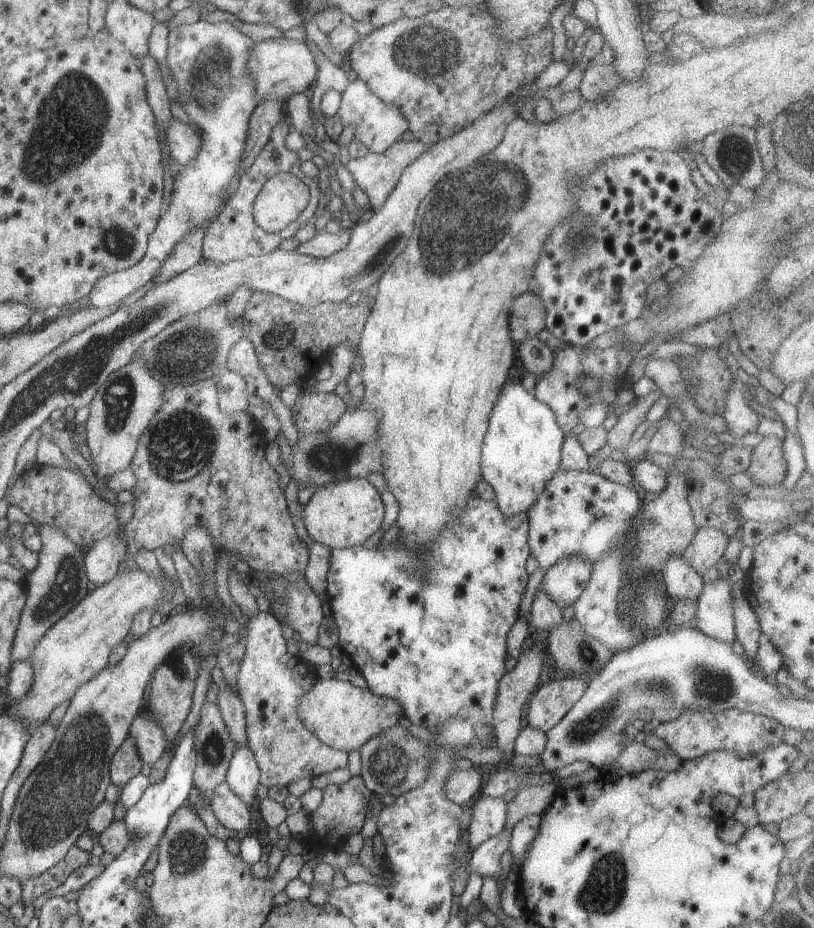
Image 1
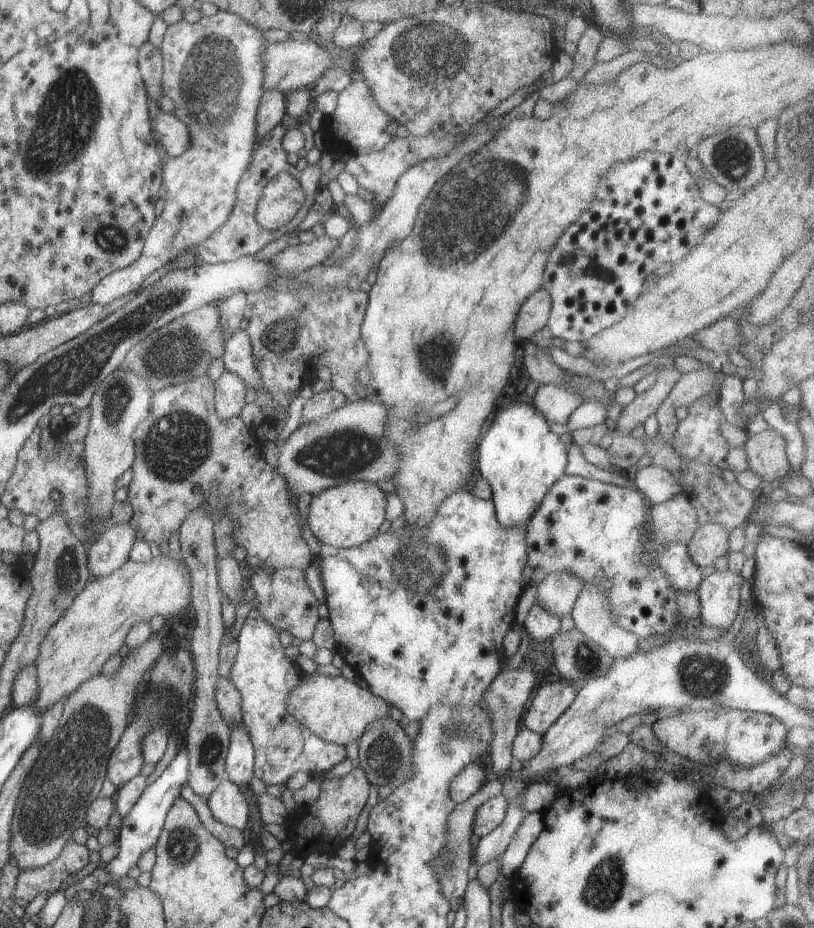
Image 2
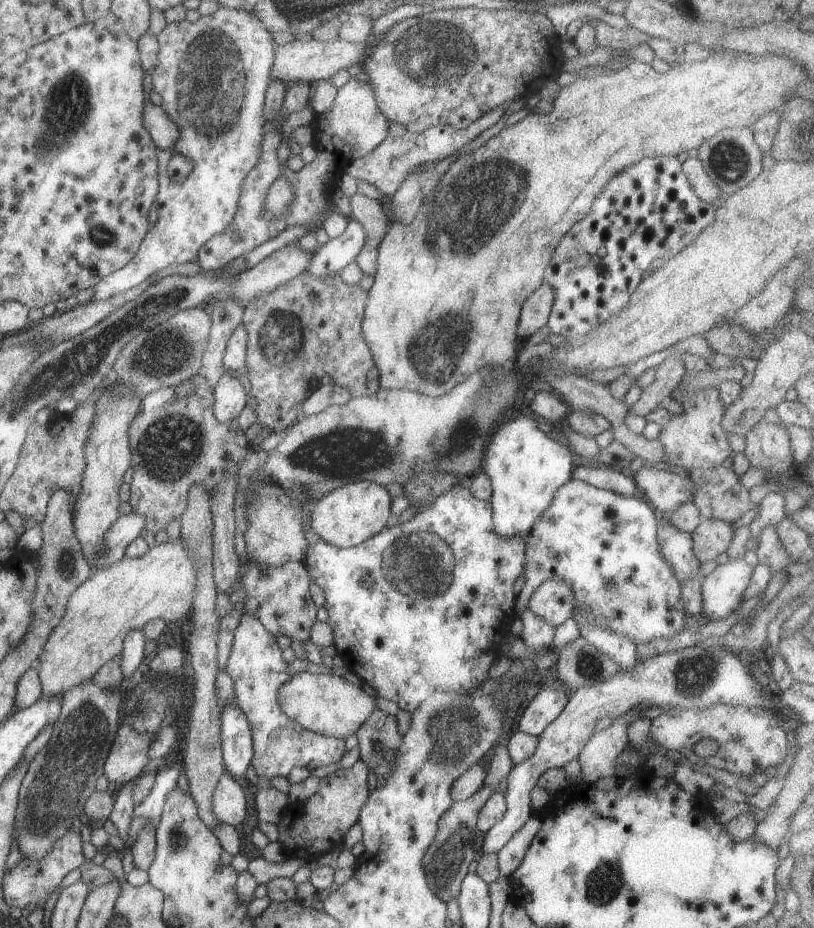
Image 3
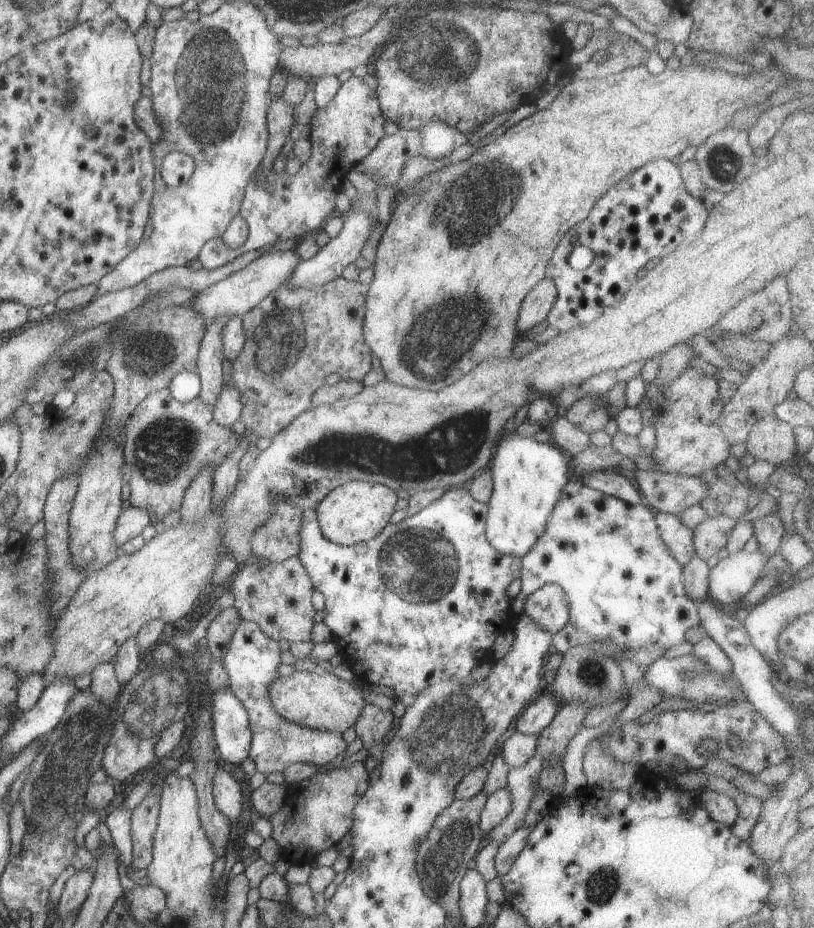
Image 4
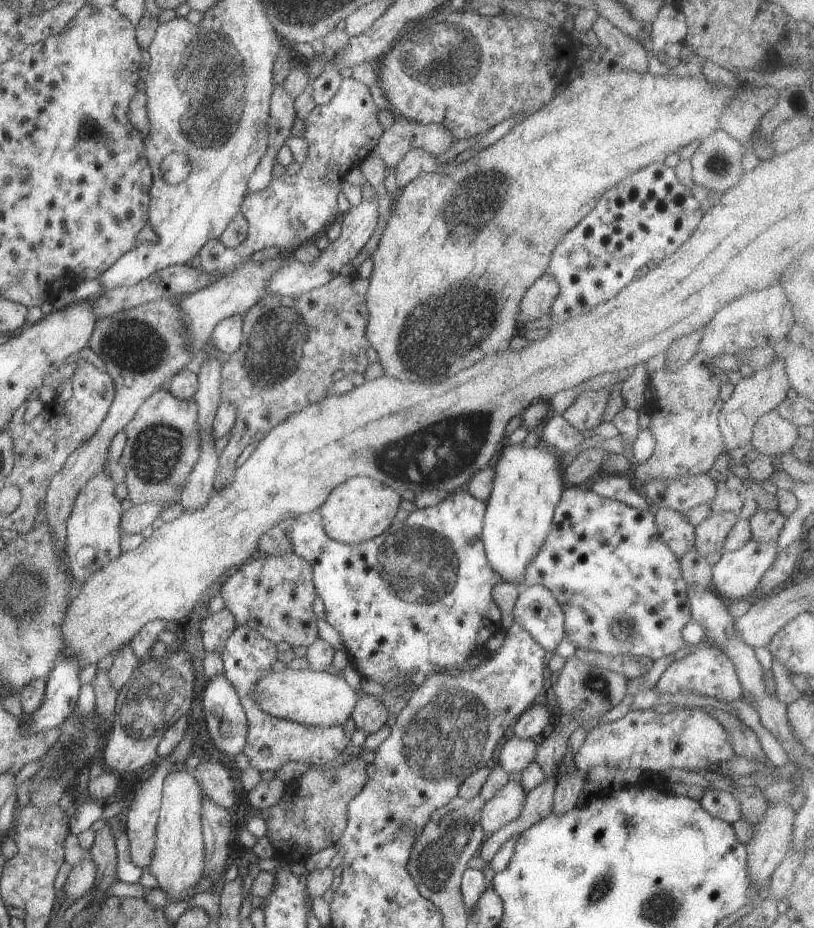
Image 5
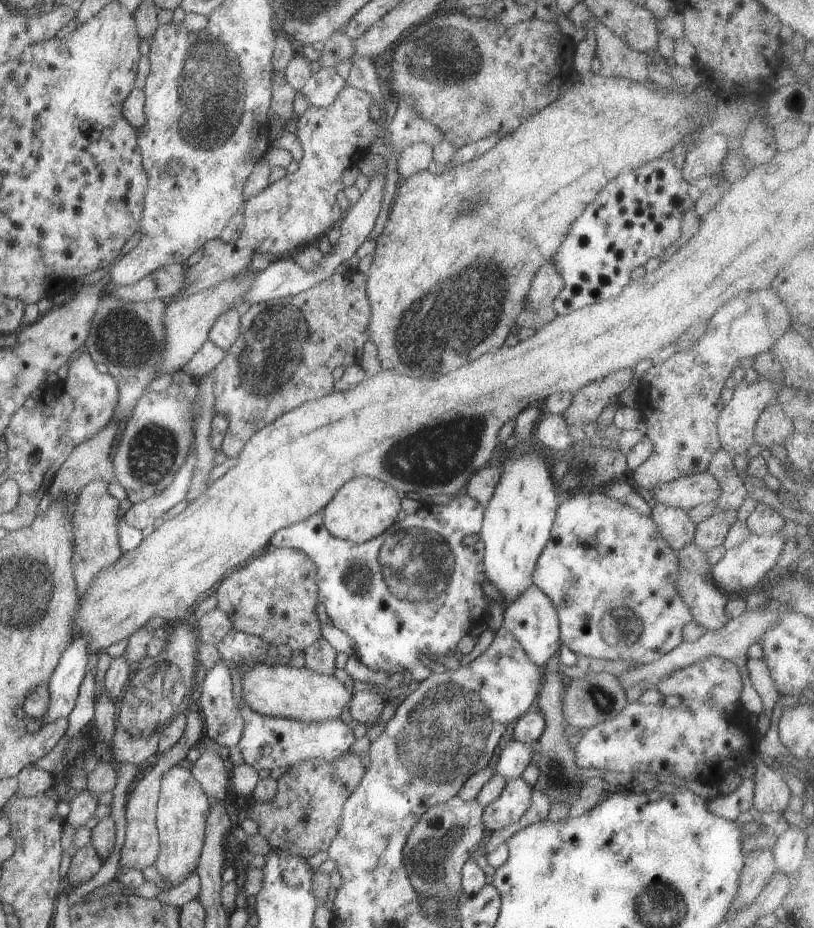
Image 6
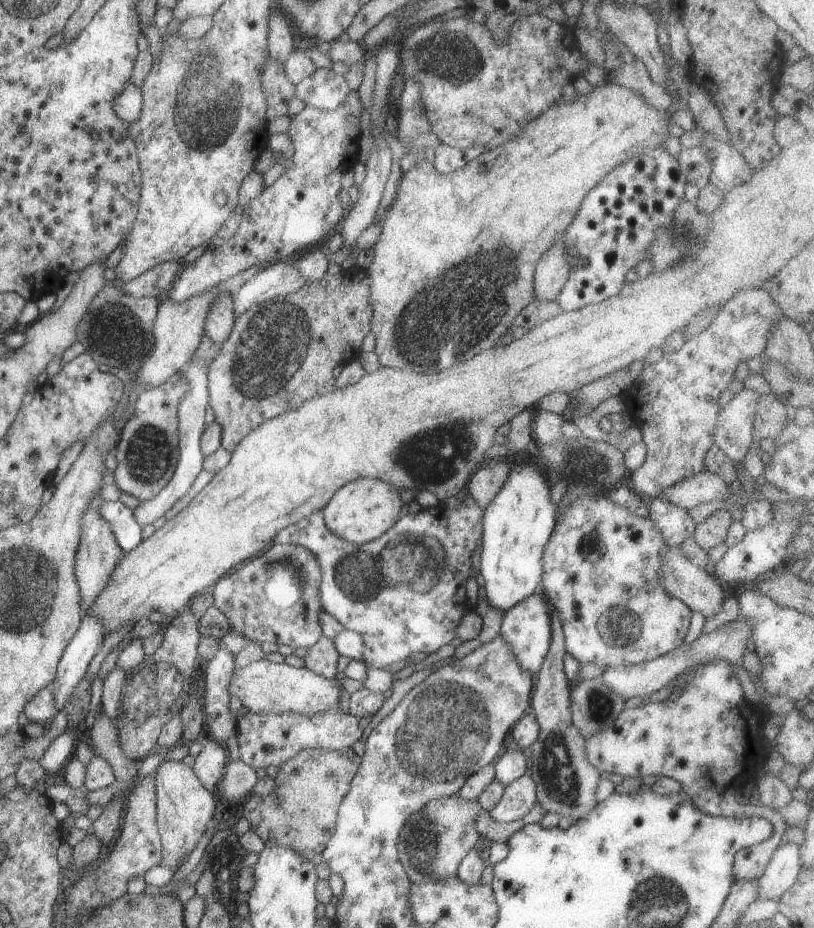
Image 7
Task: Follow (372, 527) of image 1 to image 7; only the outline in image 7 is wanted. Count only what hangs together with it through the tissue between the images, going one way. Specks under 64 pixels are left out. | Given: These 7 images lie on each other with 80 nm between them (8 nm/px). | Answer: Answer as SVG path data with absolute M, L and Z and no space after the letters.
M362 477L339 488L321 510L325 525L336 536L352 544L364 544L384 534L402 514L404 501L400 489L387 482Z

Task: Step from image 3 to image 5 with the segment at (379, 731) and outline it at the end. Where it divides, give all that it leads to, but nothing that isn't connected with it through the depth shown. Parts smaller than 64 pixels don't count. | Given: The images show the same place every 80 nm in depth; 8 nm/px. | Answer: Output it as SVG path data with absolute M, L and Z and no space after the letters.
M360 693L358 704L353 708L351 717L354 720L355 728L364 730L368 736L373 732L378 732L386 724L389 713L386 706L374 696Z

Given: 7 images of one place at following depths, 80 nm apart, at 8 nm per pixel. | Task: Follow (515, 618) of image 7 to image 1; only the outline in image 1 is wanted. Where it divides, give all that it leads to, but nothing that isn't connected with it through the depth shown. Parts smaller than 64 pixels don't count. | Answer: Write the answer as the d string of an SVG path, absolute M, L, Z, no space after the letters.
M570 555L559 560L546 571L542 589L562 610L574 604L591 578L593 564L580 555Z

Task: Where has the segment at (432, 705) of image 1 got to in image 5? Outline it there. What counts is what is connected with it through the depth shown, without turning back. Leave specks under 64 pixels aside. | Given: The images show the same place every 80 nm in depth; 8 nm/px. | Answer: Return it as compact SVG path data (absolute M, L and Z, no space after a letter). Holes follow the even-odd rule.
M460 489L434 506L415 509L406 519L394 522L388 530L378 536L356 544L341 543L331 539L324 530L322 517L317 510L301 514L288 528L293 552L307 560L311 566L317 595L325 604L323 618L340 633L350 664L362 678L374 680L383 687L395 681L402 681L400 685L408 688L413 681L418 686L420 683L426 683L425 678L439 673L438 670L447 670L448 673L462 672L462 669L468 667L470 655L484 648L479 646L480 642L485 644L489 638L504 630L501 625L502 610L492 596L492 588L502 583L503 578L499 572L493 571L481 538L486 509L486 502L473 497L467 490ZM400 528L402 530L418 528L418 530L428 530L432 534L442 534L442 540L450 544L458 560L458 580L452 592L444 596L444 600L432 604L406 604L400 598L396 598L394 592L388 588L388 584L382 580L378 572L382 568L380 550L384 548L386 536L394 534ZM414 672L417 672L420 677L417 681L413 679Z

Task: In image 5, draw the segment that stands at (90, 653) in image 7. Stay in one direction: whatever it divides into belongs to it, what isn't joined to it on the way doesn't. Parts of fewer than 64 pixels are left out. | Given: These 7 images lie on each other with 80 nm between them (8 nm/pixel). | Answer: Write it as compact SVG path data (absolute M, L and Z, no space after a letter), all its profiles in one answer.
M62 657L58 660L54 670L46 678L46 696L42 706L31 715L24 716L24 736L28 737L31 734L36 734L36 732L42 732L42 730L50 730L50 728L60 726L67 719L67 716L75 710L81 689L80 679L78 677L81 670L77 658Z

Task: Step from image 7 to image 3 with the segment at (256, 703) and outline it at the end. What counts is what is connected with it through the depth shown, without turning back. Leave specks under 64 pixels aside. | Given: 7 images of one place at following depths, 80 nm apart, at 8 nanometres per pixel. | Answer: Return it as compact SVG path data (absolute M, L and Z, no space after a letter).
M297 673L281 685L278 702L281 709L302 728L327 737L344 740L354 734L370 715L379 709L376 696L368 694L362 687L356 686L337 675Z

